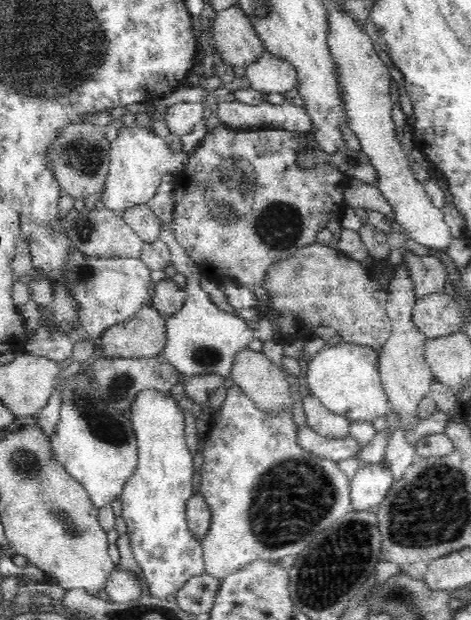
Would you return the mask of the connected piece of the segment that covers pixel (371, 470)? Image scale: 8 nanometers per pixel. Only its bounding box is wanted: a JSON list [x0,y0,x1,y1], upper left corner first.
[350,463,394,510]

